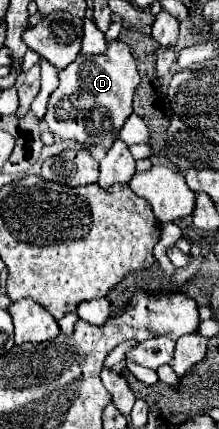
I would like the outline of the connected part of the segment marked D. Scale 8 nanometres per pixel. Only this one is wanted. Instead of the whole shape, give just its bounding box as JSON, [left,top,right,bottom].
[44,40,140,148]

